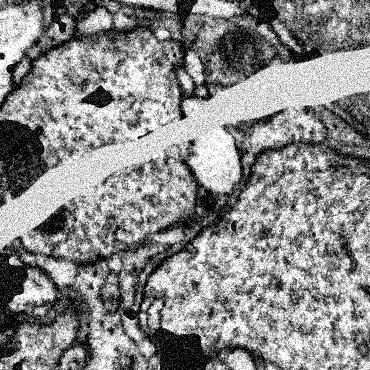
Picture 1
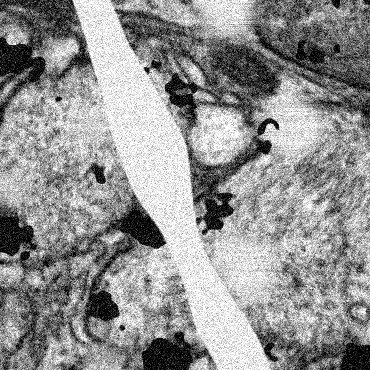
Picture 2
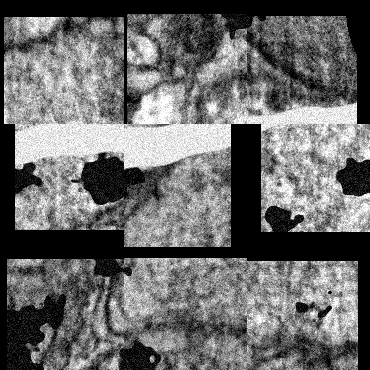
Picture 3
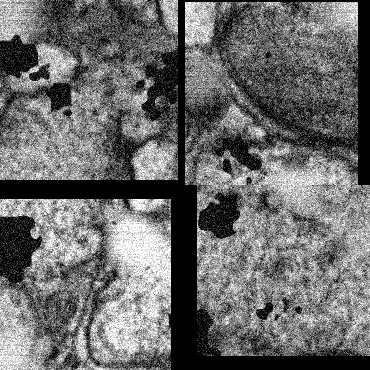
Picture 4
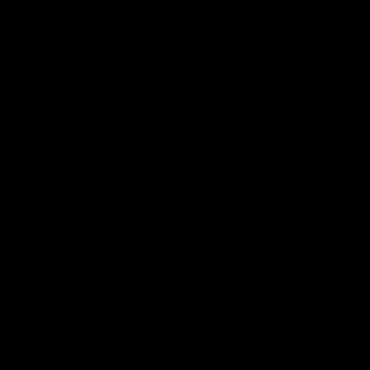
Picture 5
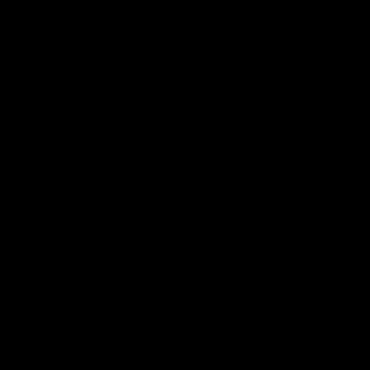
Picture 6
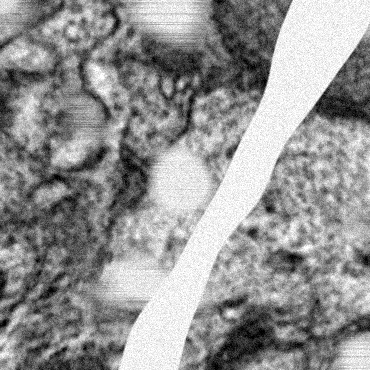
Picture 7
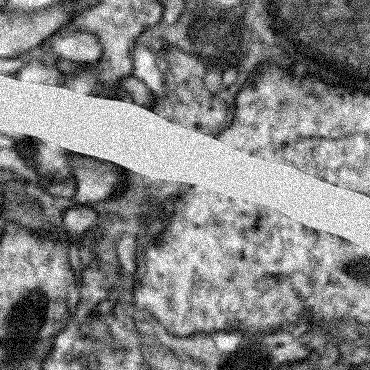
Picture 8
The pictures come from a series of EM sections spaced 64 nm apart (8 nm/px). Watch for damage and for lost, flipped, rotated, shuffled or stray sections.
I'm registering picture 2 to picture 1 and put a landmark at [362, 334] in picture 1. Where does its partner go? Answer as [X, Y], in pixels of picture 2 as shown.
[352, 298]

